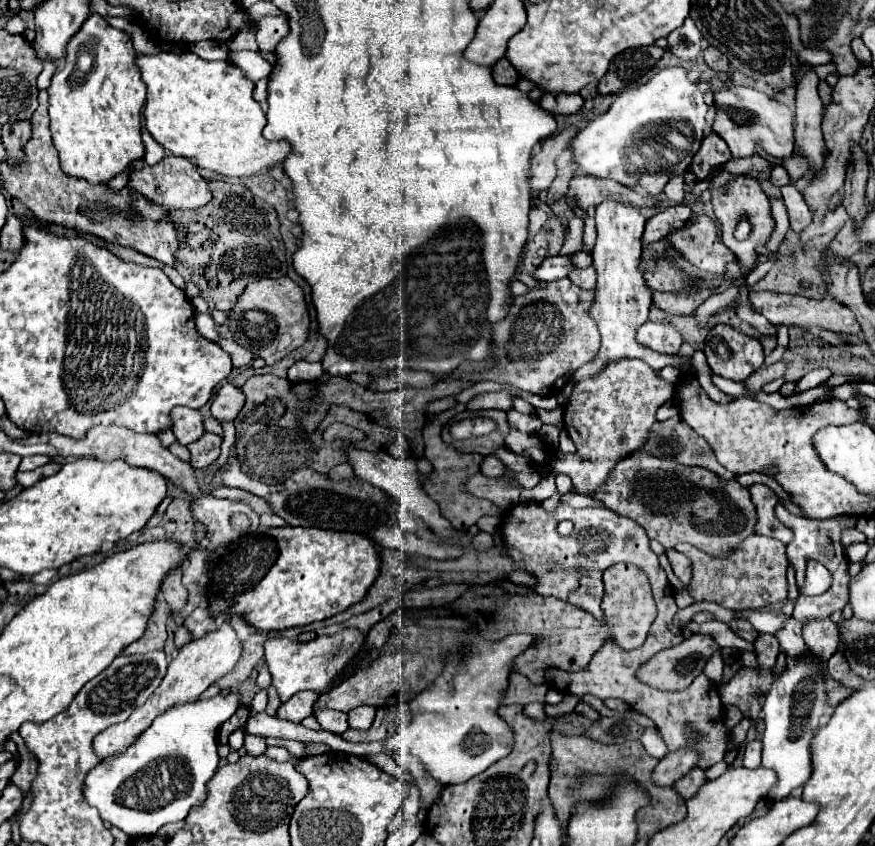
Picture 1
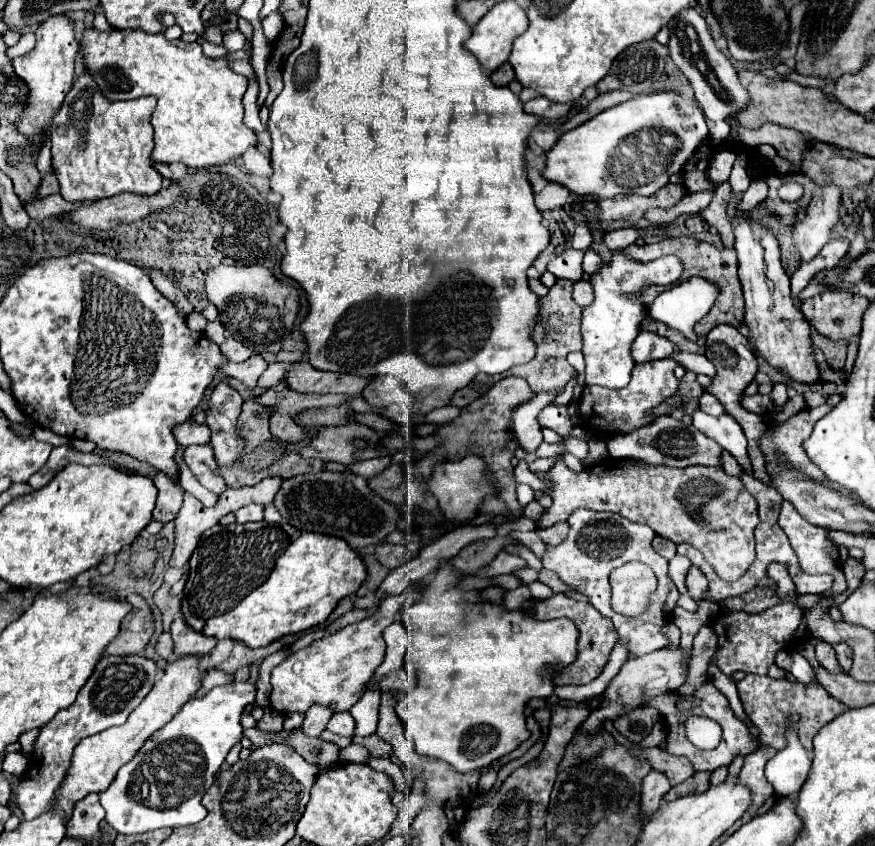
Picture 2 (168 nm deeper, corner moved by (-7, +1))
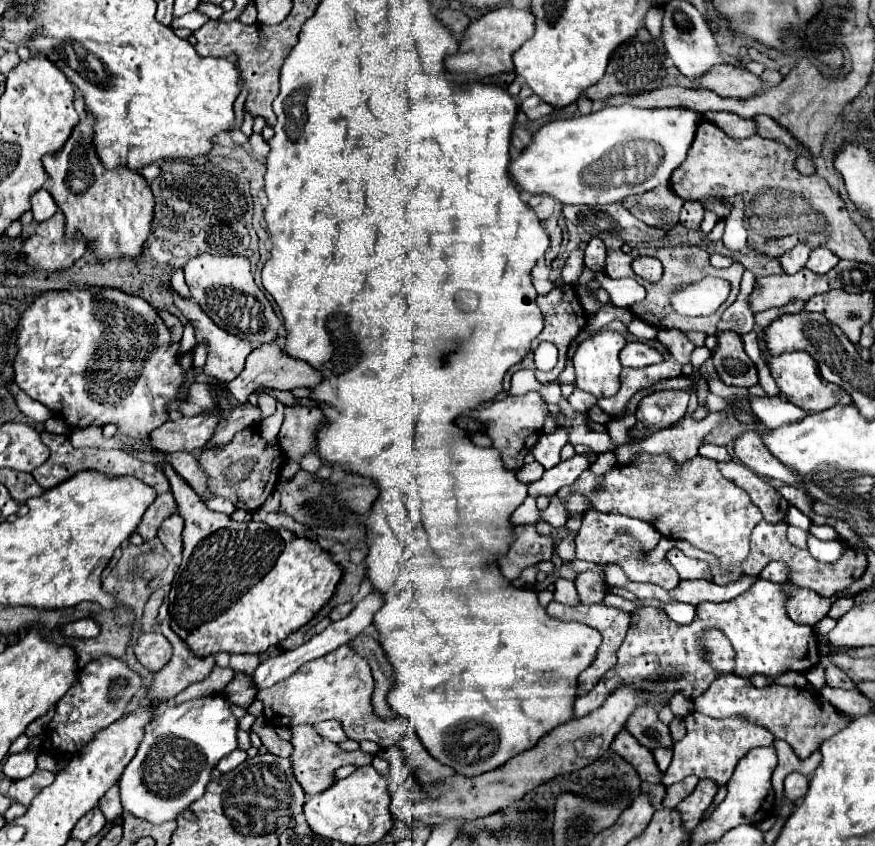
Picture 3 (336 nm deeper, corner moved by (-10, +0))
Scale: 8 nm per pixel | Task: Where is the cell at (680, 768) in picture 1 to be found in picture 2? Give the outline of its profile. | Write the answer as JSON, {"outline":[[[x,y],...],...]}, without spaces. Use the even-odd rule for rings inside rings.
{"outline":[[[652,770],[644,782],[642,782],[642,812],[644,816],[650,816],[652,812],[658,810],[664,794],[670,790],[670,780],[664,772],[658,772],[658,770]]]}

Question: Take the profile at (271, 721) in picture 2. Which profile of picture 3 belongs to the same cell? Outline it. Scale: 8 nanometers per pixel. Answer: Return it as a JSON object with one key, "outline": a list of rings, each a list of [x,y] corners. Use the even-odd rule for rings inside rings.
{"outline":[[[257,717],[257,719],[255,719],[251,731],[255,731],[255,733],[261,737],[263,745],[265,745],[265,749],[267,749],[269,753],[279,755],[279,757],[289,757],[289,753],[291,753],[291,743],[279,739],[277,733],[275,733],[275,729],[273,729],[273,725],[269,725],[263,717]]]}

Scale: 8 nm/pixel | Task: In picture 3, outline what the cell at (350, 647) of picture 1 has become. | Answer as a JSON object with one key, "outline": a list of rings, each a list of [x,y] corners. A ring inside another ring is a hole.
{"outline":[[[343,645],[325,657],[307,661],[291,677],[275,683],[273,687],[257,691],[257,699],[263,703],[265,719],[271,725],[295,727],[305,723],[315,725],[325,719],[337,719],[347,739],[353,741],[369,739],[375,741],[381,749],[387,749],[409,733],[411,721],[407,717],[395,719],[377,717],[371,707],[371,689],[373,677],[367,661],[361,659],[357,653],[353,653],[349,645]]]}

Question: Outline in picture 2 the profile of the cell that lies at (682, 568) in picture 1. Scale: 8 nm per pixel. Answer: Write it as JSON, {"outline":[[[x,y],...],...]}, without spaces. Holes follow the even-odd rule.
{"outline":[[[692,566],[688,570],[686,576],[686,586],[688,586],[688,594],[692,600],[702,600],[702,592],[706,592],[706,576],[702,574],[702,570],[698,570],[698,566]]]}

